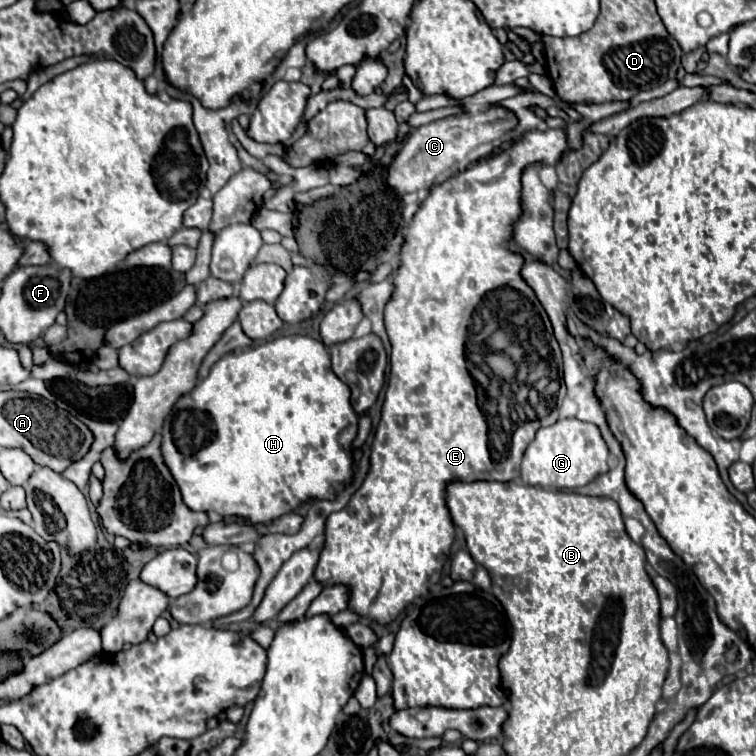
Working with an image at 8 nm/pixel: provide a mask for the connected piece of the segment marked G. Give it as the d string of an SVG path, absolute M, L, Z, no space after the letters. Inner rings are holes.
M560 419L550 427L536 433L536 439L528 445L520 477L526 485L550 487L550 489L576 489L588 485L596 475L608 471L608 447L596 425L580 419Z

